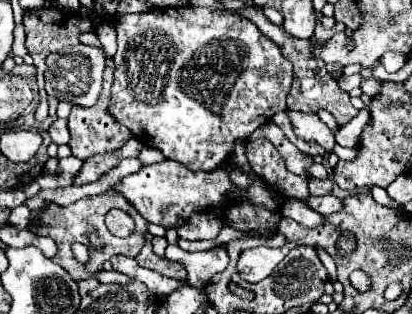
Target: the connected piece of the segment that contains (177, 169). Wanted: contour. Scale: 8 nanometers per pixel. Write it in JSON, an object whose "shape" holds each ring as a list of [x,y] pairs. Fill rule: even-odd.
{"shape":[[[238,140],[238,144],[234,144],[234,152],[226,160],[226,166],[216,168],[214,172],[190,172],[186,166],[174,160],[164,160],[160,164],[142,166],[136,174],[130,174],[122,182],[118,182],[116,190],[122,192],[132,202],[132,206],[136,206],[138,212],[142,212],[142,216],[148,222],[160,224],[164,228],[178,228],[178,224],[190,220],[194,212],[206,212],[206,210],[218,212],[218,218],[224,220],[226,210],[232,204],[240,204],[240,202],[248,202],[252,206],[276,212],[280,208],[278,192],[270,188],[270,184],[264,184],[264,180],[258,178],[256,172],[252,172],[246,160],[246,144],[248,140]],[[232,168],[240,168],[250,176],[250,184],[246,188],[238,188],[238,184],[230,180]]]}

